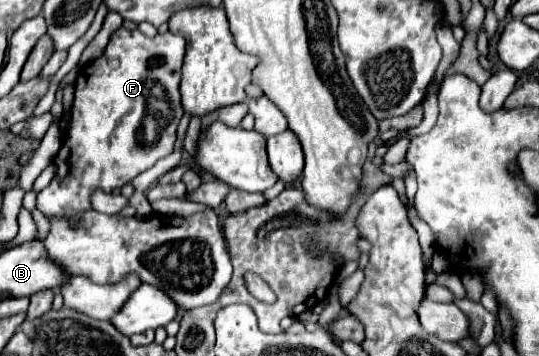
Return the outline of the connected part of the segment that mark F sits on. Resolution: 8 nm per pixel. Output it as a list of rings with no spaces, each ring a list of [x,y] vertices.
[[[125,27],[111,35],[111,41],[101,57],[79,69],[75,81],[75,101],[71,107],[71,121],[65,141],[57,153],[57,173],[47,189],[37,195],[37,209],[45,217],[65,217],[75,227],[81,213],[91,211],[91,195],[101,189],[111,193],[133,181],[139,173],[151,169],[159,159],[173,153],[177,125],[183,117],[179,101],[179,81],[185,57],[185,41],[179,35],[165,33],[145,37],[139,29],[129,31]]]

